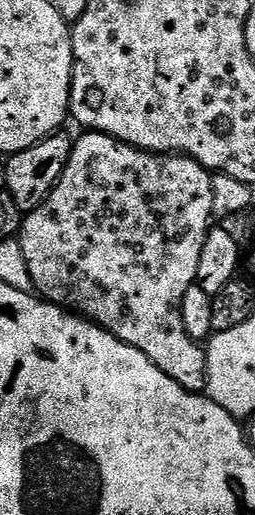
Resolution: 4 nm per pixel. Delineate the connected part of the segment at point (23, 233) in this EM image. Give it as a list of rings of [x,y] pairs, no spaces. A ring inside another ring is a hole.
[[[86,130],[81,136],[76,136],[73,152],[65,166],[63,177],[55,185],[55,189],[49,194],[49,200],[39,209],[28,212],[24,216],[19,232],[19,242],[23,249],[23,257],[27,257],[27,265],[31,273],[36,294],[40,298],[54,303],[57,307],[63,307],[66,311],[76,313],[84,317],[106,331],[119,337],[127,345],[139,349],[151,362],[167,377],[171,377],[183,389],[198,393],[205,391],[207,381],[207,357],[206,348],[198,340],[193,339],[183,327],[183,317],[181,316],[181,306],[183,296],[187,294],[187,289],[191,289],[197,283],[199,273],[199,257],[203,257],[203,241],[207,237],[211,224],[214,222],[213,213],[213,175],[199,161],[190,159],[188,155],[162,155],[151,151],[144,151],[138,147],[127,145],[110,135],[104,135],[101,131]]]

